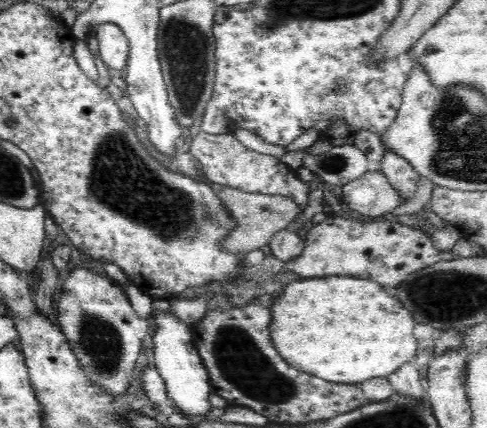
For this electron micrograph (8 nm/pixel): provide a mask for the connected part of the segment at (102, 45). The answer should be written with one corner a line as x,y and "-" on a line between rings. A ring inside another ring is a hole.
104,23
95,29
101,60
112,73
119,73
128,62
130,52
128,38
115,24

